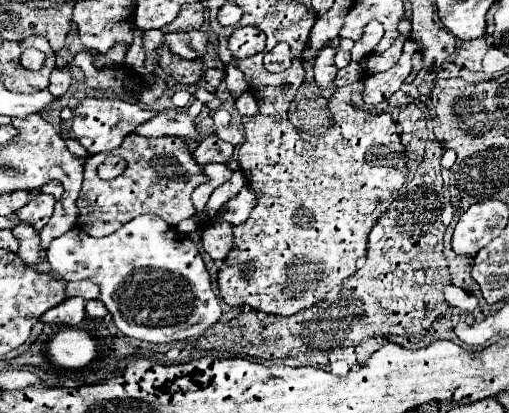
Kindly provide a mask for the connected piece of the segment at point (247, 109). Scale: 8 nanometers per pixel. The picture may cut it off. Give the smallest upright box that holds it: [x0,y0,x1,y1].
[236,93,258,115]

